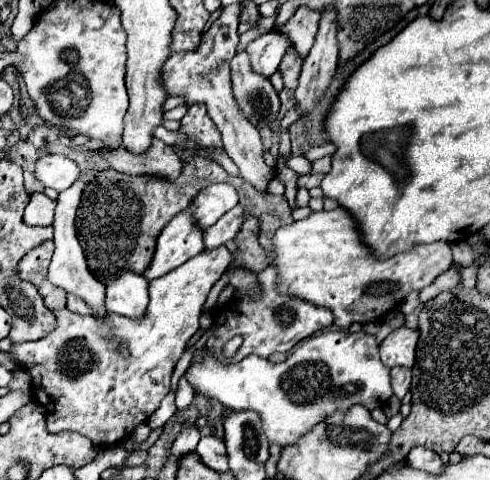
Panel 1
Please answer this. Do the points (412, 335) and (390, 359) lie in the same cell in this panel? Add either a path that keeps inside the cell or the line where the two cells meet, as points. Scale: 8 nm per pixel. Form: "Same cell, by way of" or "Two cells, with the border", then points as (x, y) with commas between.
Same cell, by way of (392, 355)

